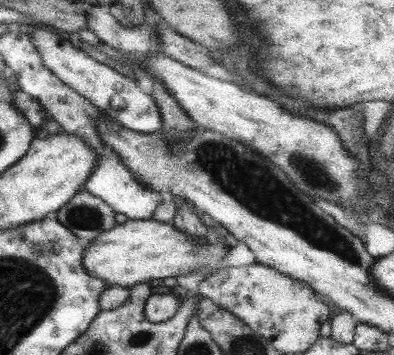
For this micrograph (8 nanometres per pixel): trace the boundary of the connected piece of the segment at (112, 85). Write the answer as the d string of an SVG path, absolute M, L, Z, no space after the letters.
M38 25L27 36L31 39L42 63L52 71L54 75L62 82L76 92L85 97L100 112L110 116L120 126L135 131L136 133L153 134L160 130L160 115L155 100L150 94L144 95L136 85L134 79L126 79L124 75L112 71L107 64L96 63L91 56L84 54L81 50L74 49L68 41L60 39L58 35L38 29Z

